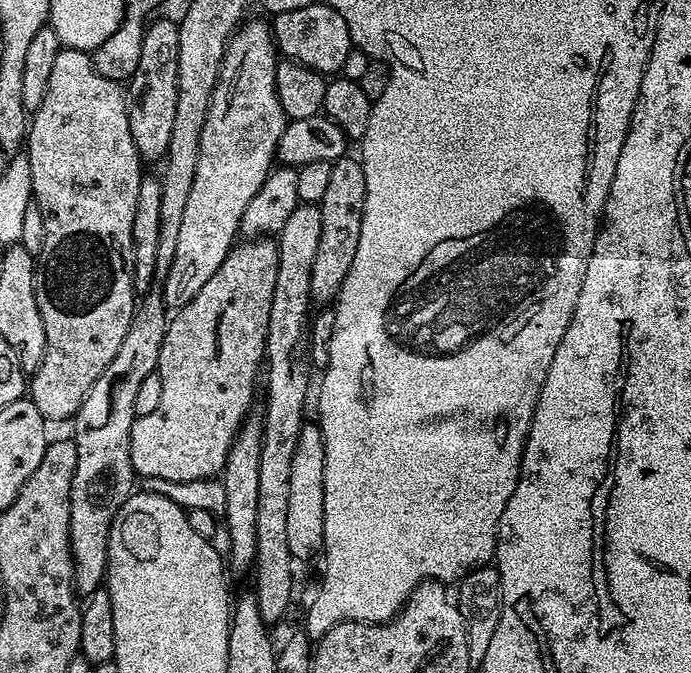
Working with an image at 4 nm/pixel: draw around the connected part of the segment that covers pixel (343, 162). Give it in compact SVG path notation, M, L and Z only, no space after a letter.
M346 154L341 160L332 161L331 165L330 183L318 205L322 214L322 238L318 238L318 251L310 266L311 299L315 303L317 300L320 306L331 305L339 297L346 274L350 274L350 262L354 262L354 254L358 254L358 238L362 234L362 214L366 202L366 174L359 159L352 157L351 160L351 155Z

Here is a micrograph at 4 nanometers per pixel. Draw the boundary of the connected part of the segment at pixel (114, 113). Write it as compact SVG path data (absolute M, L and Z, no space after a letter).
M61 47L58 59L54 62L50 73L50 83L46 86L46 98L42 98L42 106L38 106L38 110L31 113L30 123L26 128L26 155L30 162L32 199L41 208L42 218L45 220L45 241L42 242L41 252L38 255L36 301L46 330L46 354L42 354L42 362L38 366L38 370L31 373L30 398L34 402L34 406L38 406L38 414L42 414L45 421L71 421L82 406L86 394L90 394L90 386L94 386L94 382L98 382L98 374L102 374L102 370L106 370L106 366L110 366L114 354L118 354L119 348L122 347L122 338L126 338L126 330L130 330L130 322L133 314L136 313L138 303L138 293L132 287L134 250L130 230L134 227L134 202L138 202L142 161L134 146L134 138L130 138L128 97L125 89L115 80L102 78L102 74L98 74L98 70L94 70L94 62L89 53Z

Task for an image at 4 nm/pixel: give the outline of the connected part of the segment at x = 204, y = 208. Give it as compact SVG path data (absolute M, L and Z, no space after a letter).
M245 19L240 27L228 39L228 45L222 58L218 82L206 110L206 122L202 126L200 145L198 146L198 166L194 169L194 187L190 189L190 198L186 201L186 210L182 213L182 226L178 229L178 246L174 249L174 262L162 277L162 295L169 309L179 310L210 282L214 270L222 266L226 254L237 243L242 214L250 206L250 198L258 194L258 186L266 182L269 172L277 159L276 147L286 130L289 119L278 102L276 89L276 66L278 49L272 39L272 30L260 20Z

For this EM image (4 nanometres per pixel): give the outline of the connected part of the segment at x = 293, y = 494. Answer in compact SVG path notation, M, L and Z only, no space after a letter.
M306 422L300 428L294 459L290 462L290 507L286 514L286 539L293 561L319 557L324 550L325 438L319 423Z

